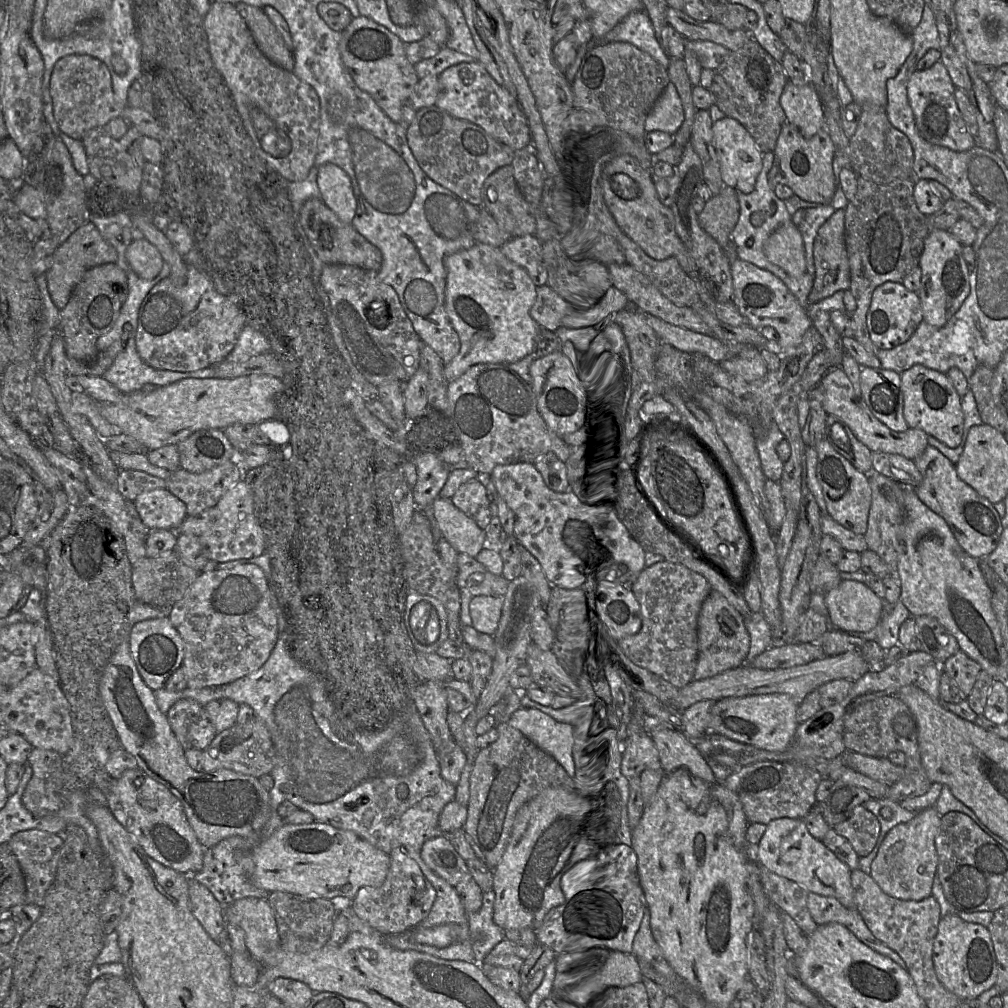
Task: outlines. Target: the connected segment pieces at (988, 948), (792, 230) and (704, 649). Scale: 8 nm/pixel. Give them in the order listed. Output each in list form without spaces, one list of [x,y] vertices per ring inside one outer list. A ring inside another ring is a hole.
[[[957,915],[940,919],[933,944],[933,963],[941,984],[962,1001],[976,999],[992,988],[998,977],[997,960],[988,928],[965,922]]]
[[[786,222],[770,235],[764,244],[764,254],[792,277],[798,278],[807,272],[803,237],[792,222]]]
[[[717,591],[704,600],[697,619],[698,656],[693,681],[712,678],[746,664],[750,636],[744,617]]]

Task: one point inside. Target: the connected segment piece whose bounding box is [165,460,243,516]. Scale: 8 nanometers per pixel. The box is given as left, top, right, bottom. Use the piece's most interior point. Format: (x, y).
(198, 491)

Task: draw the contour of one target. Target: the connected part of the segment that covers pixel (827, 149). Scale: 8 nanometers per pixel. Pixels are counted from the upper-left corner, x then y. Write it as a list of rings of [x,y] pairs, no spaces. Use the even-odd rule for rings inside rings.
[[[787,122],[782,127],[773,154],[774,163],[768,173],[768,183],[773,191],[777,185],[788,186],[794,195],[805,202],[831,204],[837,180],[834,174],[834,147],[825,128],[807,139],[796,126]]]

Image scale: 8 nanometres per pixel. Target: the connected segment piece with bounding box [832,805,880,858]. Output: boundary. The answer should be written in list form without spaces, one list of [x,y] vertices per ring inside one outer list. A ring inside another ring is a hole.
[[[863,805],[855,807],[848,819],[832,828],[848,841],[859,858],[866,857],[873,851],[880,834],[878,819]]]

